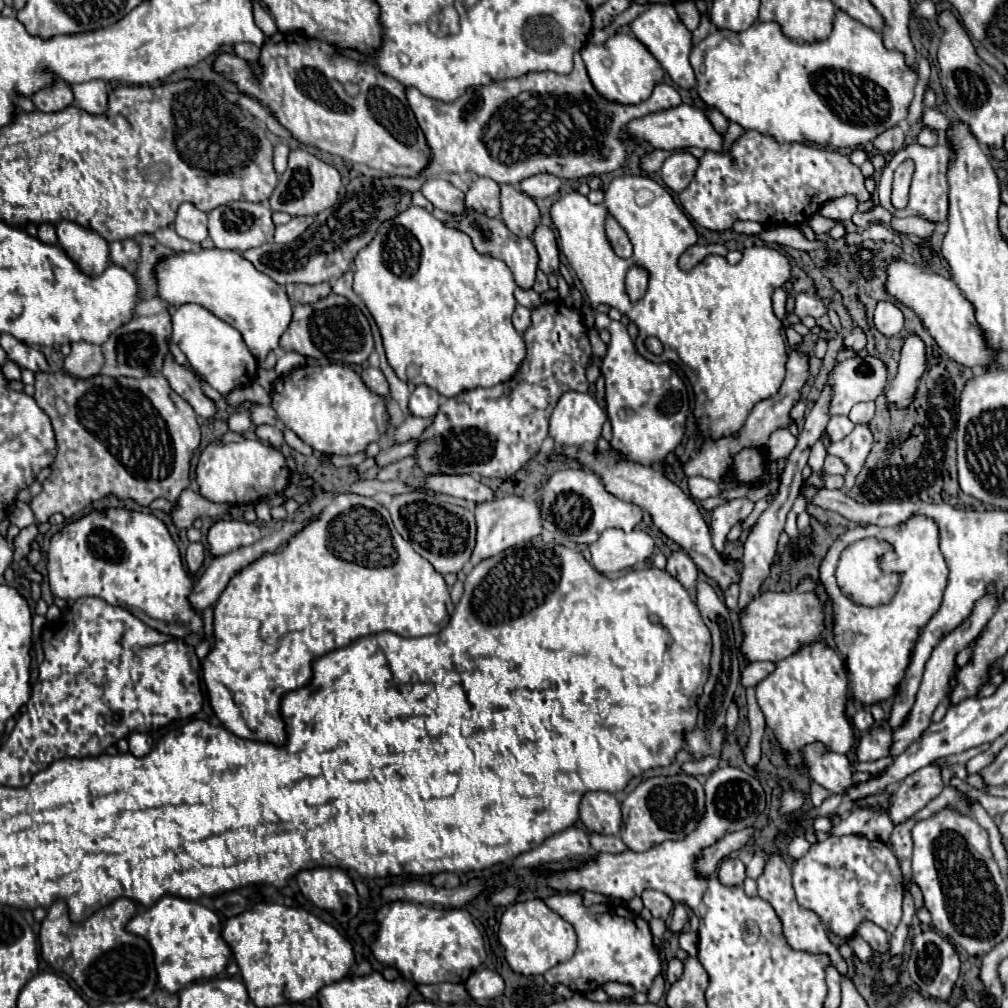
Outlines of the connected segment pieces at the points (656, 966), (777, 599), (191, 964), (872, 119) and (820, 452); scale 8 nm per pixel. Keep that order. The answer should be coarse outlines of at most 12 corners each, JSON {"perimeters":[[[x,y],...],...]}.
{"perimeters":[[[546,904],[578,948],[548,984],[588,994],[606,982],[648,992],[662,972],[648,922],[626,906]],[[806,578],[762,592],[740,614],[746,662],[782,660],[822,640]],[[162,896],[126,930],[148,940],[156,986],[178,994],[232,958],[218,916]],[[836,12],[824,42],[712,30],[696,92],[782,142],[902,122],[918,74]],[[822,440],[814,444],[808,460],[812,470],[820,470],[826,458]]]}

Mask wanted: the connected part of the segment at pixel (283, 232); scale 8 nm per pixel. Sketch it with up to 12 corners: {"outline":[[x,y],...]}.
{"outline":[[292,218],[276,226],[274,242],[294,242],[314,218]]}

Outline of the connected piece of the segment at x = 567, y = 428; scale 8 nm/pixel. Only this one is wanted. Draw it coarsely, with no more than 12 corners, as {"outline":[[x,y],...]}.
{"outline":[[566,392],[550,418],[560,446],[596,444],[606,422],[590,394]]}

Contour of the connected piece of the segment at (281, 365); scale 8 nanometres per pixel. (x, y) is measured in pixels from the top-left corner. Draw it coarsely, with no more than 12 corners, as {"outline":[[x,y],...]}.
{"outline":[[282,352],[274,370],[278,376],[304,366],[306,358]]}

